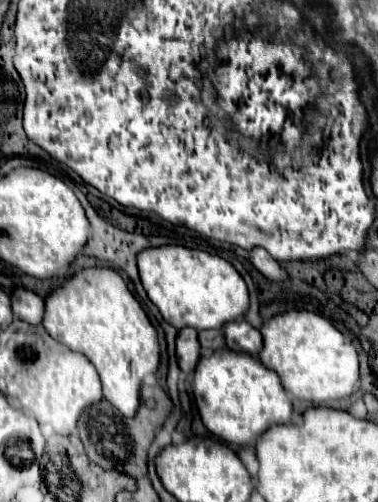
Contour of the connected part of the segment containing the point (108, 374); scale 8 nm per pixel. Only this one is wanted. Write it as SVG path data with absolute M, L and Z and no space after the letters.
M111 268L79 270L63 288L45 300L43 326L69 350L85 354L97 368L103 396L123 416L135 416L141 404L141 386L145 376L159 370L159 340L145 310L129 292L123 278Z

